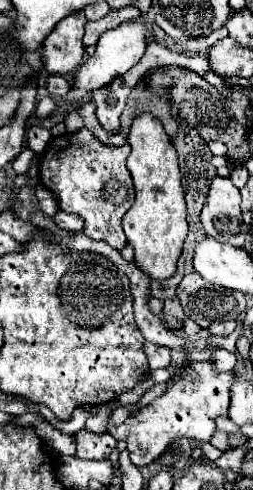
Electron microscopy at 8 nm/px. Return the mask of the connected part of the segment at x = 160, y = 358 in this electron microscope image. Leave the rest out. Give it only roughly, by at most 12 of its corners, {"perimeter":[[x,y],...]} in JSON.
{"perimeter":[[145,342],[149,368],[167,368],[171,352],[165,346]]}

